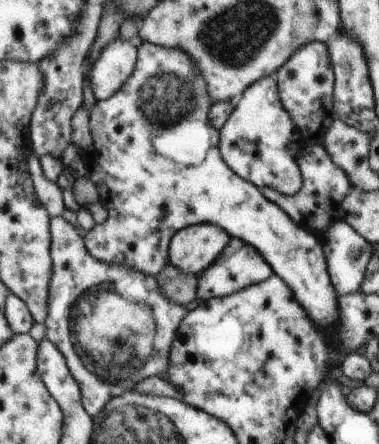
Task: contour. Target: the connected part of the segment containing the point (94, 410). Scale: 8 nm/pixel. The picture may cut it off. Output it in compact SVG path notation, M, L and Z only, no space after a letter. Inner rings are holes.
M53 217L51 223L51 231L53 232L53 261L54 261L54 277L52 285L50 286L50 315L47 325L46 338L50 341L54 341L62 349L62 353L66 355L66 359L69 360L70 369L74 373L74 377L78 379L78 383L82 386L83 402L86 409L93 415L98 416L106 405L112 401L116 396L124 395L124 393L132 390L136 390L137 384L148 377L166 376L166 371L170 367L170 349L172 349L172 341L176 337L176 331L184 319L187 311L184 306L172 303L169 299L166 299L164 291L162 291L162 285L158 281L158 276L148 275L147 273L136 271L128 265L112 265L112 263L106 263L97 257L94 257L90 253L89 247L85 237L82 237L78 233L78 229L64 217Z

